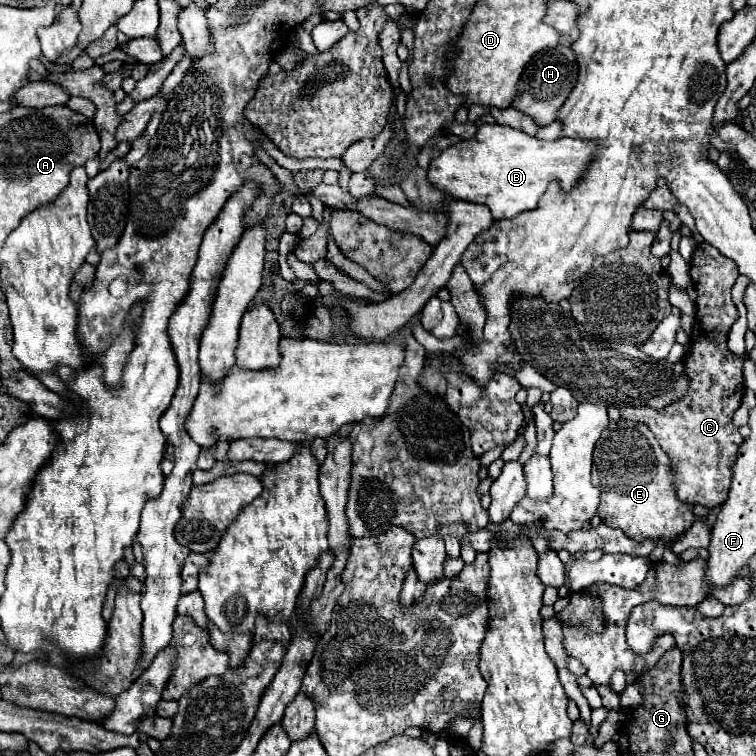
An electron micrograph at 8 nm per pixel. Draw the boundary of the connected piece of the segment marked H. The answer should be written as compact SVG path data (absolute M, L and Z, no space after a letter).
M557 46L549 52L543 52L543 54L539 52L527 64L527 70L523 72L523 78L519 80L519 90L511 106L515 106L517 110L523 110L525 114L533 114L535 122L539 122L541 126L547 126L557 118L559 108L565 104L567 96L571 94L577 82L577 74L579 74L579 66L577 66L575 52L571 48Z

